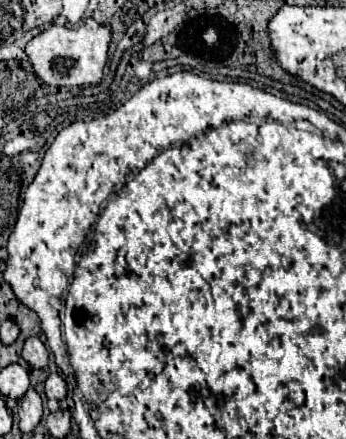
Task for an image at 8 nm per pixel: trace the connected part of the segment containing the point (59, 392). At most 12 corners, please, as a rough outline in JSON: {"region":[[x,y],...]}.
{"region":[[50,374],[44,386],[46,398],[64,400],[66,382]]}

